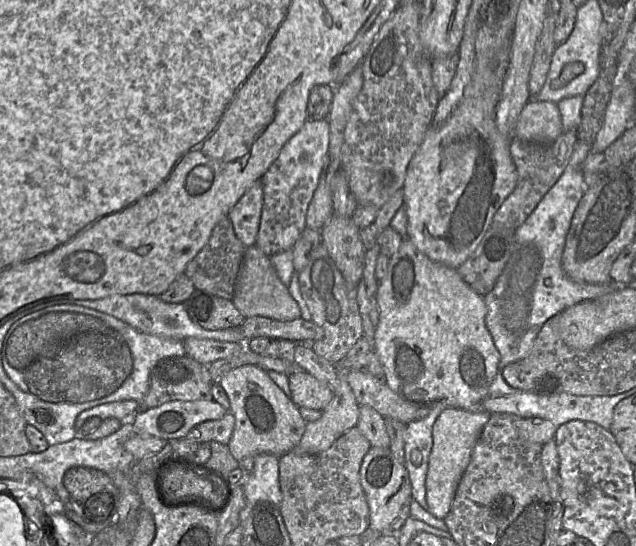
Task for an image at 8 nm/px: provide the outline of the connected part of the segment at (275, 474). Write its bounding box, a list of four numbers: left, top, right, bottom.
[240,454,282,522]

